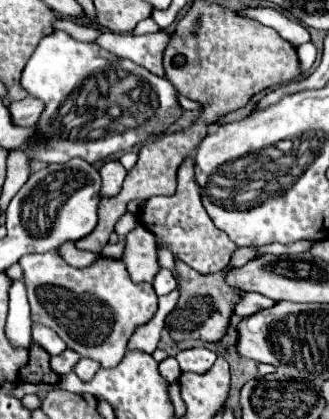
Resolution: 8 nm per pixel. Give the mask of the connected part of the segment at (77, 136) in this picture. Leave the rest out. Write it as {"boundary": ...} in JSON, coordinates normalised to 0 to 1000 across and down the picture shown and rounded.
{"boundary":[[[167,74],[125,93],[76,155],[64,203],[88,227],[137,241],[137,279],[125,279],[112,308],[125,308],[125,332],[137,332],[143,346],[112,346],[112,356],[88,360],[94,379],[137,389],[204,389],[222,375],[289,389],[325,370],[392,360],[404,346],[489,322],[556,265],[538,246],[532,208],[508,189],[453,174],[441,160],[410,155],[392,141],[362,141],[289,103],[228,98],[198,74]]]}

